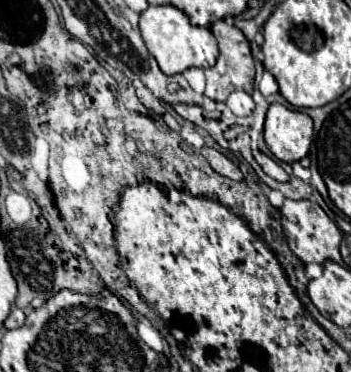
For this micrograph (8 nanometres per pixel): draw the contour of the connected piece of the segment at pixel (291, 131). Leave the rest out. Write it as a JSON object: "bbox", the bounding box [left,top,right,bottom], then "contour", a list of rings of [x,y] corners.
{"bbox":[265,103,313,161],"contour":[[[273,103],[265,119],[265,141],[279,161],[301,161],[313,141],[313,119],[299,109]]]}

